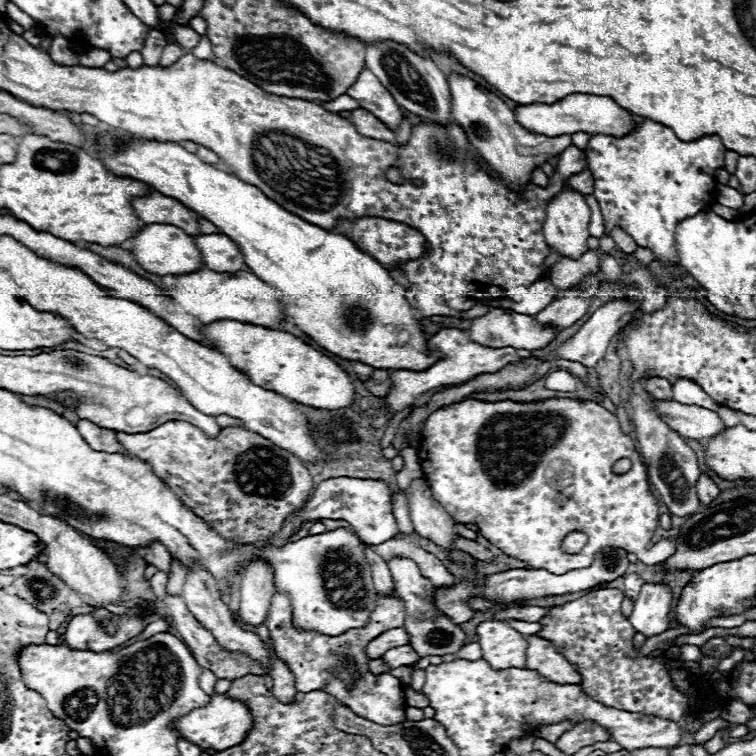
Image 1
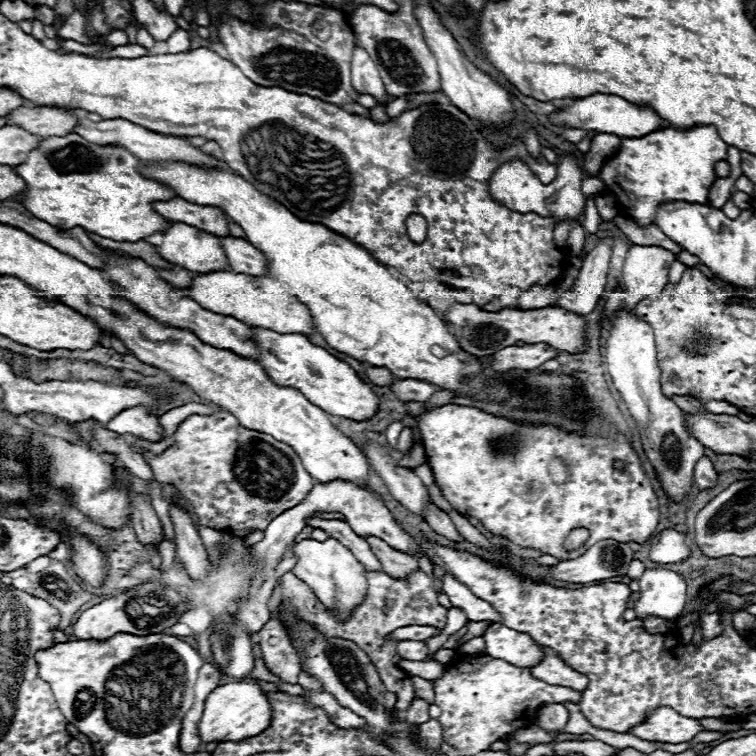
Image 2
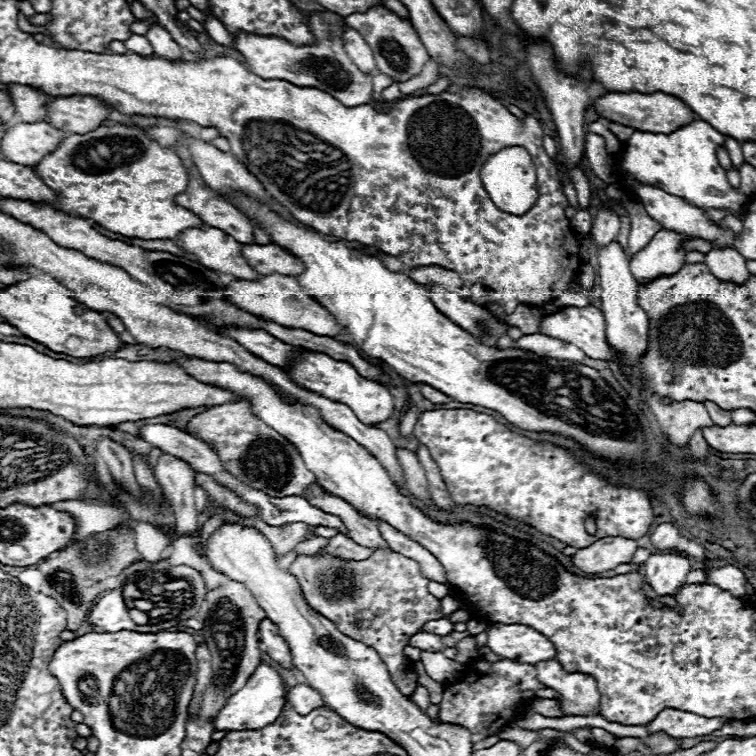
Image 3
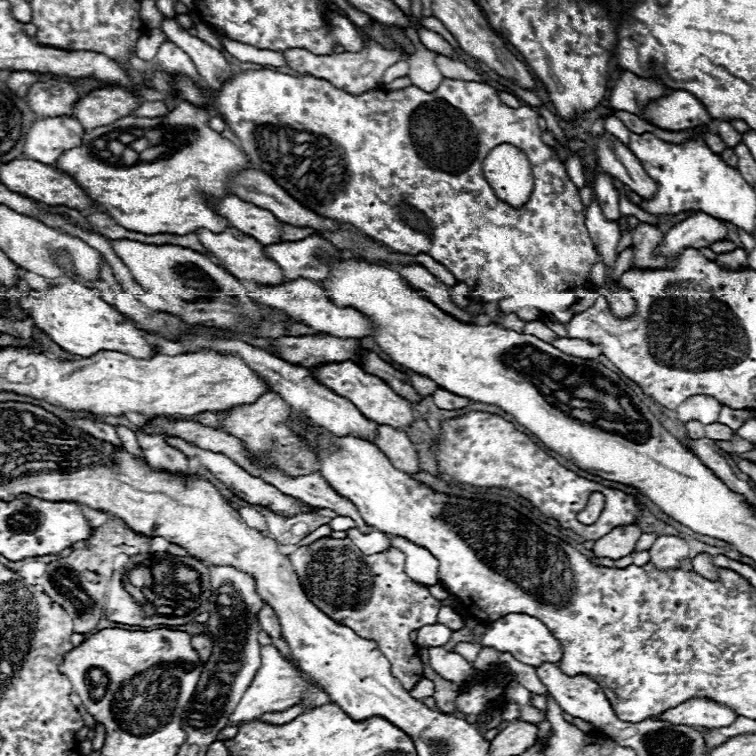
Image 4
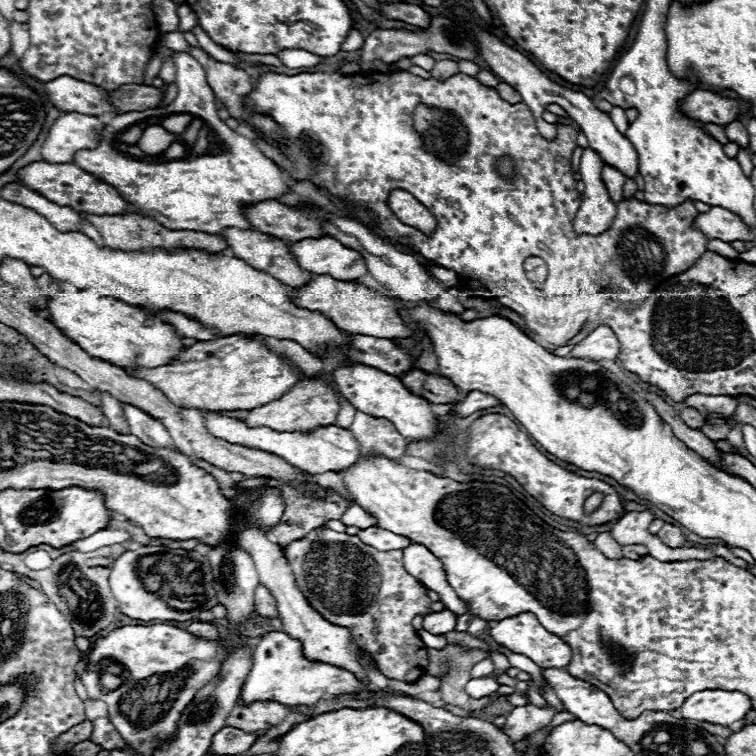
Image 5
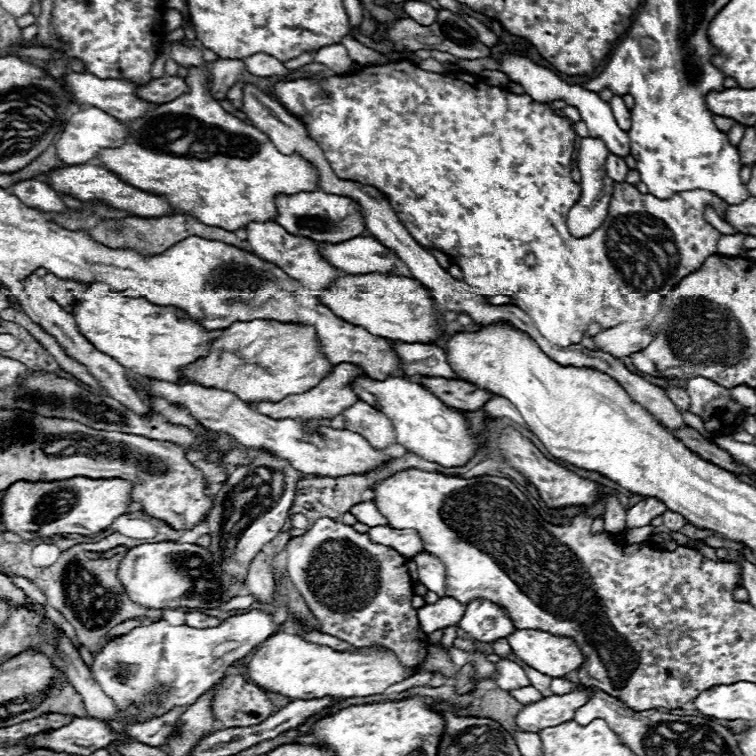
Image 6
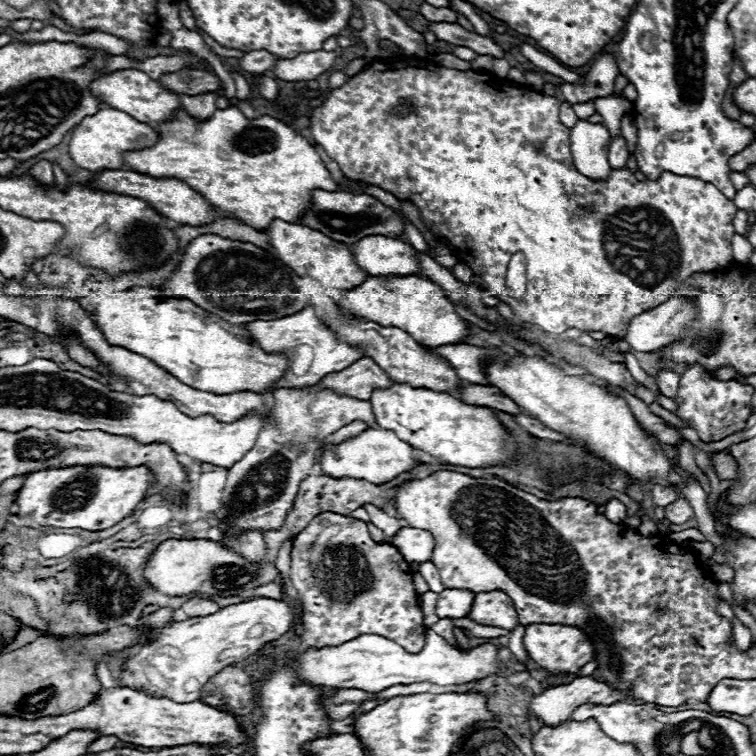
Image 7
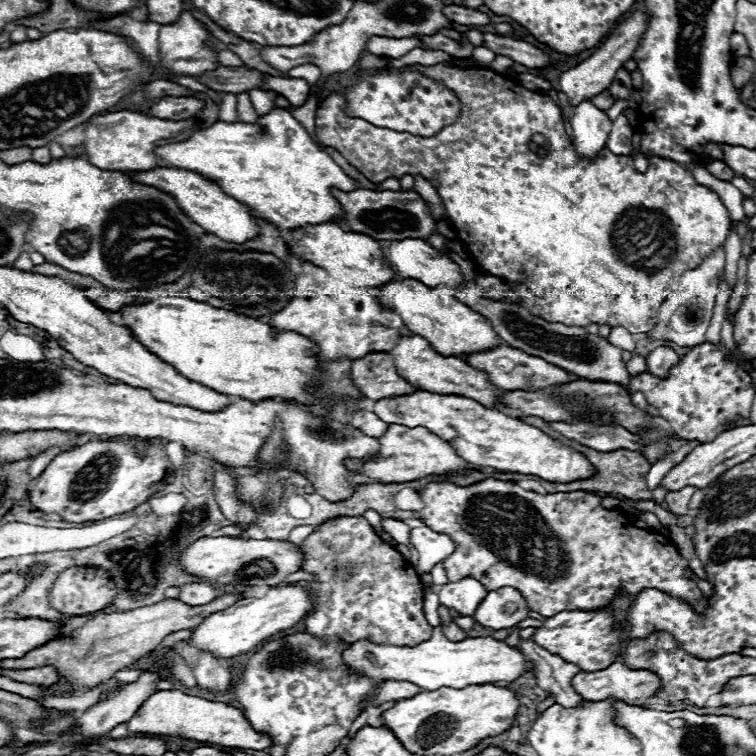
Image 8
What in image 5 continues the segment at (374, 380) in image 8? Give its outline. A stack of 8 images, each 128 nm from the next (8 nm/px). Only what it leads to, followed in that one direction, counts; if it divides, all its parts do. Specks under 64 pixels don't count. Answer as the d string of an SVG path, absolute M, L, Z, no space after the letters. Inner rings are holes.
M306 378L306 380L298 382L296 386L292 386L292 390L288 390L282 398L250 410L248 416L244 418L244 422L246 422L246 426L268 426L268 428L280 430L280 432L296 432L296 430L308 432L318 426L336 424L338 410L340 410L340 404L338 404L338 398L336 398L332 386L328 386L324 380Z

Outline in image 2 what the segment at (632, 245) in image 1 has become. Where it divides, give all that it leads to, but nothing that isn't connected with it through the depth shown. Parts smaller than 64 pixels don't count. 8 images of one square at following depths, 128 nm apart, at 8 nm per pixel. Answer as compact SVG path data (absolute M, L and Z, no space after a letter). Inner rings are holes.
M624 218L624 220L618 220L616 228L618 228L632 244L638 244L638 246L660 246L660 248L670 250L672 254L682 252L680 246L678 246L676 242L672 242L668 236L664 236L656 226L640 228L640 226L636 226L630 218Z

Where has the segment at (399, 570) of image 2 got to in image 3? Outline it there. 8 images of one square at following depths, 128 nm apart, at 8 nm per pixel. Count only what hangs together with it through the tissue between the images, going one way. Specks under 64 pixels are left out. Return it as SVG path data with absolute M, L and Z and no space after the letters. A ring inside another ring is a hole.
M312 486L310 490L310 496L308 496L308 502L312 502L312 506L324 510L326 514L334 514L338 516L344 526L348 528L348 534L354 542L360 542L360 546L368 546L368 548L374 548L374 550L382 550L382 548L388 548L386 542L382 540L380 532L378 532L378 526L368 520L366 516L362 516L352 504L348 504L346 500L338 498L338 496L326 496L322 492L322 488L318 486Z

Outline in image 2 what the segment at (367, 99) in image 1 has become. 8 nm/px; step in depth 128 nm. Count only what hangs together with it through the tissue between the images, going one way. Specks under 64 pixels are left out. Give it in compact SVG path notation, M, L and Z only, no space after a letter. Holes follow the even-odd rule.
M356 46L354 50L354 58L352 58L352 88L358 94L370 94L372 98L376 98L378 104L388 104L390 96L382 84L382 78L376 70L376 64L370 60L368 52L360 46Z

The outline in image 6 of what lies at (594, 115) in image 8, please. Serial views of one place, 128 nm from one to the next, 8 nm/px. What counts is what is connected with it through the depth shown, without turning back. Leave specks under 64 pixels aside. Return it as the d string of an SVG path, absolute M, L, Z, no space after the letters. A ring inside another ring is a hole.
M582 138L580 142L580 152L578 152L578 170L582 176L582 196L580 200L572 206L572 210L568 212L568 230L572 236L576 238L584 238L588 234L592 234L592 230L598 230L604 222L604 218L608 216L608 202L612 198L612 190L614 190L614 182L606 176L606 156L608 156L608 148L604 146L602 140L598 138Z

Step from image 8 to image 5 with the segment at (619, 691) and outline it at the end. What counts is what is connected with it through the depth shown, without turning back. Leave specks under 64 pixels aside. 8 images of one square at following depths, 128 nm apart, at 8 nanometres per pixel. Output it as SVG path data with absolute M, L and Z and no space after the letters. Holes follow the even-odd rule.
M532 704L518 706L510 712L502 730L504 730L504 734L508 734L508 738L512 738L512 744L516 744L520 740L526 740L530 734L538 732L540 728L548 726L554 714L556 714L556 710L552 706L548 706L548 708L538 708Z

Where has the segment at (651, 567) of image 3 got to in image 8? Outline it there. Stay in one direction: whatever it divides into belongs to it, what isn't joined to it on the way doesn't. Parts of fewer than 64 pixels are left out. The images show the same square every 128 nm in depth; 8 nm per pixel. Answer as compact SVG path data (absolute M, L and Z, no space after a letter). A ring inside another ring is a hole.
M686 486L678 492L668 492L666 494L666 510L672 512L674 516L686 516L690 512L688 504L690 504L690 498L694 492L696 492L694 486Z

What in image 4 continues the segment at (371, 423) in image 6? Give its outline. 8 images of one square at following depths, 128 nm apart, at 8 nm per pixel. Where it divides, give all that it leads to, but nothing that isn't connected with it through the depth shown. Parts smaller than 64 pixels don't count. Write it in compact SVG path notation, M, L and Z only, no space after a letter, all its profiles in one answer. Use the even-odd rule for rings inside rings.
M380 424L376 446L388 456L388 460L398 470L404 470L406 474L412 474L412 476L416 476L420 472L416 450L404 432L400 432L392 426Z

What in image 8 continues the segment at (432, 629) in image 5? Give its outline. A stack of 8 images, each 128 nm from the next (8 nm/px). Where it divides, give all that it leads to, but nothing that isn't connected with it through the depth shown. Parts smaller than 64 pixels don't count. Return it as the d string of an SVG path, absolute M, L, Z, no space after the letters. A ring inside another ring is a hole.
M466 578L466 580L460 580L460 582L444 584L440 588L438 596L440 596L442 606L456 610L460 616L472 616L476 606L484 600L486 590L478 580Z

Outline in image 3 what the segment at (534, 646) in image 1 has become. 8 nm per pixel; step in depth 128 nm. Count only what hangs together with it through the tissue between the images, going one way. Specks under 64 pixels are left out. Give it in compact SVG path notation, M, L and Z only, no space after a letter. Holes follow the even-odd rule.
M556 660L538 662L536 670L538 680L548 688L556 690L564 698L562 708L566 710L568 716L596 714L600 694L596 690L596 680L590 674L566 672Z

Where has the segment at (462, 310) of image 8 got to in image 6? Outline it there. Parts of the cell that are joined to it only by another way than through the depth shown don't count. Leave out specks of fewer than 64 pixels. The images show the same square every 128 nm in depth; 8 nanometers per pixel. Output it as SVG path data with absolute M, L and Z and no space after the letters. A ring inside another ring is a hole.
M356 274L342 276L326 290L318 292L316 298L324 302L338 318L354 326L362 326L374 336L398 340L398 342L430 342L440 334L436 332L436 312L430 300L430 292L416 280L406 276L386 274Z

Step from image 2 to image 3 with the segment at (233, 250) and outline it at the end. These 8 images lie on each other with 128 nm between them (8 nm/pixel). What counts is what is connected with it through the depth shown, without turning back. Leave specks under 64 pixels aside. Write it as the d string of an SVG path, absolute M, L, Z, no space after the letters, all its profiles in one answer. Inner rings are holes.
M244 244L242 246L242 254L244 258L248 258L248 264L252 266L252 270L256 270L262 276L268 274L300 274L304 270L302 262L296 260L292 254L288 254L286 250L268 244L268 246L260 246L260 244Z

